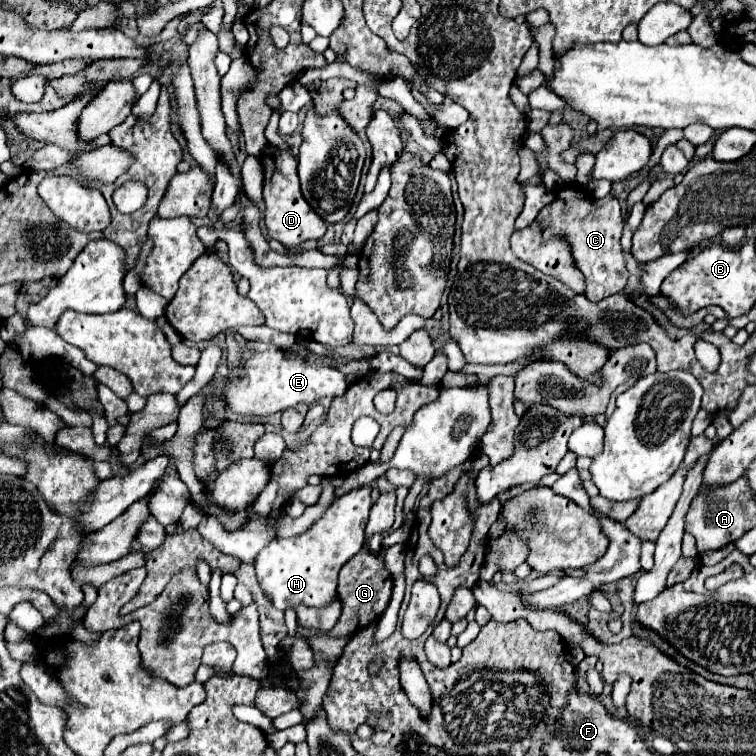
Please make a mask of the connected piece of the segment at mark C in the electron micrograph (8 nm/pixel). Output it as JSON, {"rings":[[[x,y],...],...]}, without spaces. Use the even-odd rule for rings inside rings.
{"rings":[[[566,183],[556,189],[556,197],[548,203],[536,217],[538,225],[546,225],[554,233],[554,223],[560,223],[560,235],[568,241],[572,249],[572,257],[576,267],[584,273],[586,297],[590,301],[600,301],[608,295],[618,293],[628,283],[628,269],[624,261],[624,253],[620,249],[620,237],[624,229],[624,217],[620,211],[620,203],[614,195],[606,195],[602,199],[594,199],[584,187],[576,183]],[[552,209],[562,209],[562,213],[554,213]]]}

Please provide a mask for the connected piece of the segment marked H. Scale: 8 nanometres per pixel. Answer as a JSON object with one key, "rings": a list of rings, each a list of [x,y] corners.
{"rings":[[[360,487],[354,489],[338,499],[334,499],[334,503],[326,509],[324,517],[320,517],[306,533],[290,537],[290,539],[274,539],[268,547],[264,547],[256,559],[256,575],[258,575],[258,583],[262,587],[262,591],[266,591],[272,601],[274,607],[280,611],[286,609],[296,609],[300,605],[306,607],[326,607],[334,601],[336,597],[336,579],[338,579],[338,571],[342,569],[342,565],[354,557],[362,545],[364,545],[364,529],[368,523],[368,511],[372,507],[372,497],[370,497],[370,487]]]}

